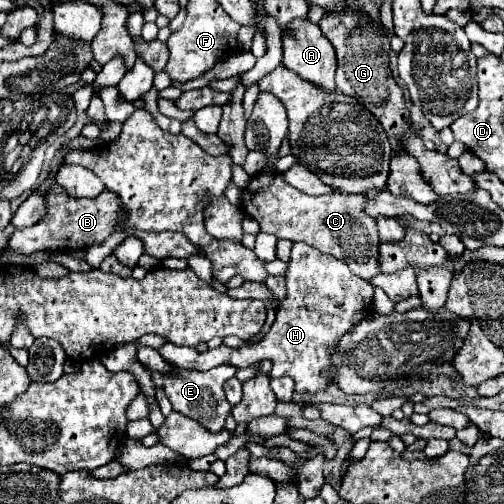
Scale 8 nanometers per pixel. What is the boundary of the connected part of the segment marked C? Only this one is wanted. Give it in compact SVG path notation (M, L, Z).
M264 173L250 179L244 189L246 199L242 201L244 211L260 223L262 233L272 233L278 239L302 241L318 251L330 253L336 259L344 259L350 265L350 271L360 279L372 279L380 273L378 269L378 229L376 221L370 219L362 211L364 195L344 195L344 193L328 193L310 197L294 187L290 187L282 175Z

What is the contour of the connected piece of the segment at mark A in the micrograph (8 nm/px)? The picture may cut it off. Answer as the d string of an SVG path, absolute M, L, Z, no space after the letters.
M298 23L298 39L284 35L284 59L282 65L304 81L310 81L324 93L334 93L334 73L336 73L336 51L332 43L324 37L316 23Z

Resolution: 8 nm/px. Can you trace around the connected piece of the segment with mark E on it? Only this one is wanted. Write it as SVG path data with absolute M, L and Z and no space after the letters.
M230 365L214 367L210 371L176 371L176 375L170 375L170 377L164 377L162 373L152 371L154 383L164 387L164 391L166 391L172 407L176 411L192 417L204 429L208 429L212 433L218 433L218 431L224 429L226 417L232 411L232 405L226 401L222 385L224 385L224 381L228 381L230 377L234 377L234 373L236 373L236 367L230 367Z

